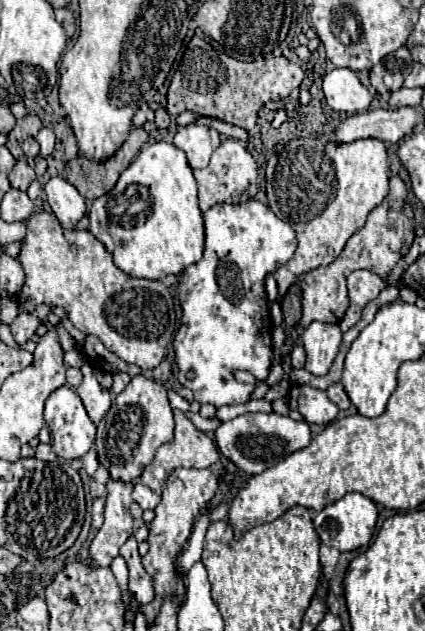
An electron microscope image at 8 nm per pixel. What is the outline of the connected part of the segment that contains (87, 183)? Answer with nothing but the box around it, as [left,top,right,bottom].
[62,127,148,201]

